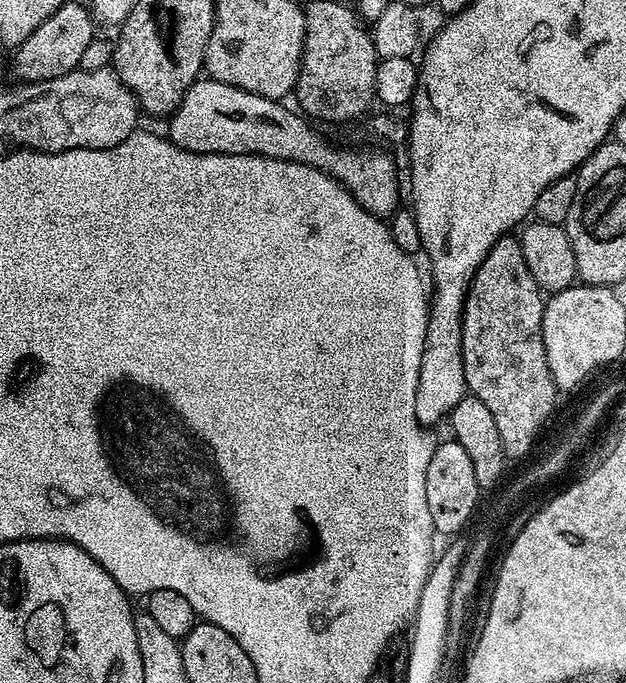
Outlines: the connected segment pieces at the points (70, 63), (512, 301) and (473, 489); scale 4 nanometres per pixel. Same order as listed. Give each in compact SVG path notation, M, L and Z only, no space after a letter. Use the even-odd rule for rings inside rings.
M65 2L58 6L58 10L54 10L54 14L50 14L50 18L46 18L46 22L42 22L42 26L38 26L38 30L34 30L34 34L30 34L30 38L19 45L12 68L14 80L33 84L50 78L62 78L62 74L77 71L86 46L90 46L92 40L97 39L96 30L98 24L83 3L80 5Z
M515 235L503 236L486 254L482 266L474 274L464 300L462 314L462 366L466 374L466 386L471 395L478 398L490 410L498 425L504 455L509 461L520 460L528 451L533 451L533 433L549 422L548 415L556 408L558 389L546 362L546 346L542 342L542 314L546 303L545 293L530 278L526 262L522 258L522 246Z
M454 438L440 440L432 451L430 466L426 466L426 506L430 506L432 527L437 533L452 538L468 524L476 512L476 503L482 496L478 478L474 478L474 465L466 450ZM456 532L456 533L455 533Z

